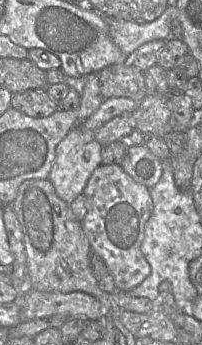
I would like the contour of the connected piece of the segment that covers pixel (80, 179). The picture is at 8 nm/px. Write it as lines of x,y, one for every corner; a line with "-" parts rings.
114,97
103,101
98,110
83,122
72,128
65,138
57,145
55,161
48,179
53,184
57,195
66,203
71,204
80,195
94,170
102,164
103,147
95,138
95,132
104,123
125,112
133,112
138,102
126,97

